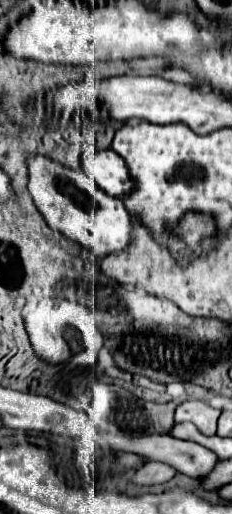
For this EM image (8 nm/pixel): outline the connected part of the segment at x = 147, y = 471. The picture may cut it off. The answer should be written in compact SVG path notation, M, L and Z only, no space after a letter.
M149 460L145 462L133 476L133 482L139 486L153 486L153 484L163 484L175 476L177 470L173 470L171 464L159 462L159 460Z

